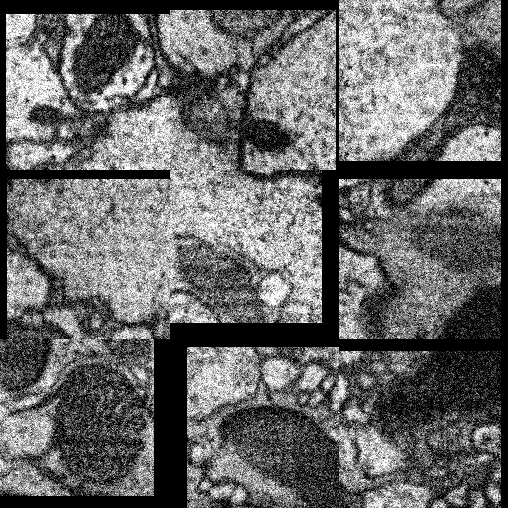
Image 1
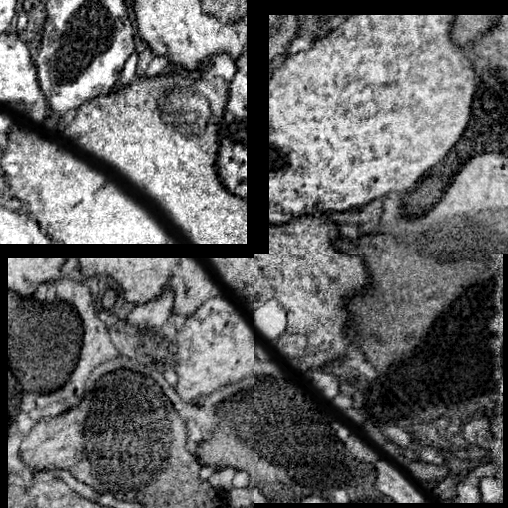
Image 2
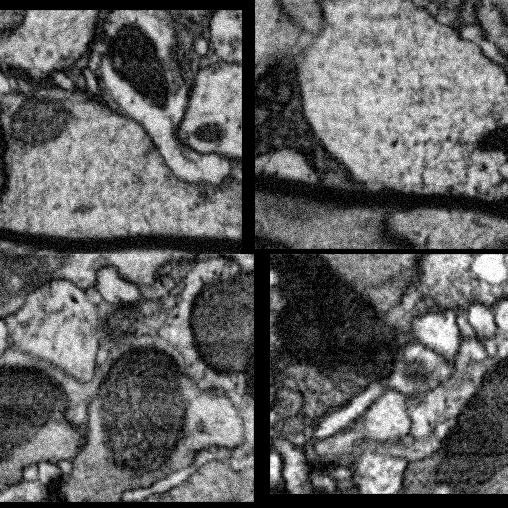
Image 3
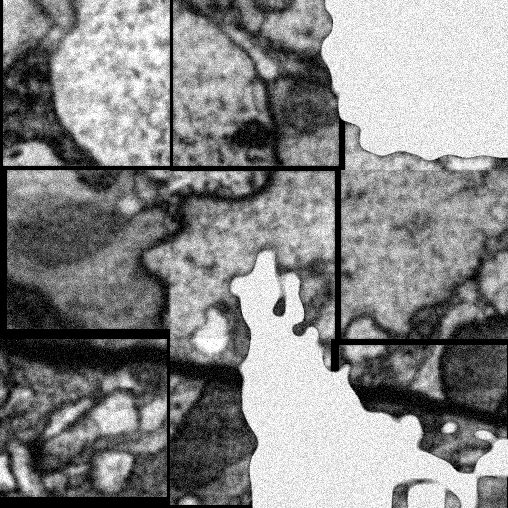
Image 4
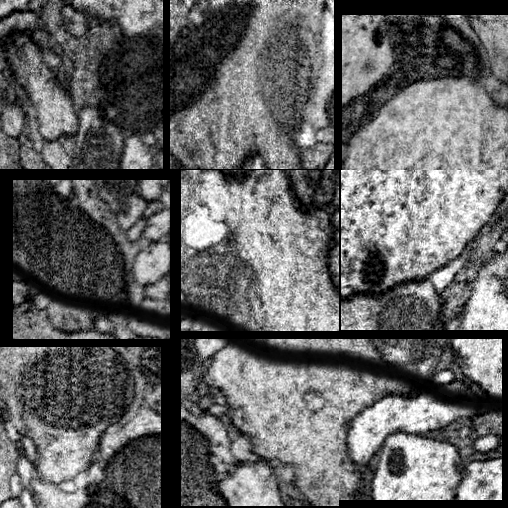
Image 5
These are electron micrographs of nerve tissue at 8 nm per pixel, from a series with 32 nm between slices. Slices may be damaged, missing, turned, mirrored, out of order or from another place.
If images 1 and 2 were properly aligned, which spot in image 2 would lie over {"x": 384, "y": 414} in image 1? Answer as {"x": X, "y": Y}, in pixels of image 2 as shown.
{"x": 372, "y": 412}

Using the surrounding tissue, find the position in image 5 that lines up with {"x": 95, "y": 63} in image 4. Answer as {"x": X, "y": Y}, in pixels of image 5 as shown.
{"x": 459, "y": 120}

